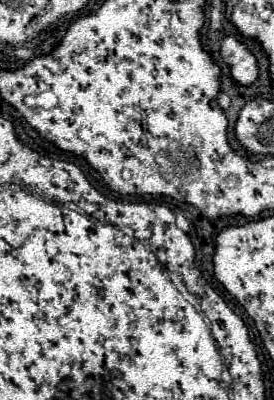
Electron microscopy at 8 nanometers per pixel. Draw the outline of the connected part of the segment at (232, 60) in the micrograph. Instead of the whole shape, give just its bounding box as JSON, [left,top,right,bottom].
[221,37,257,85]

